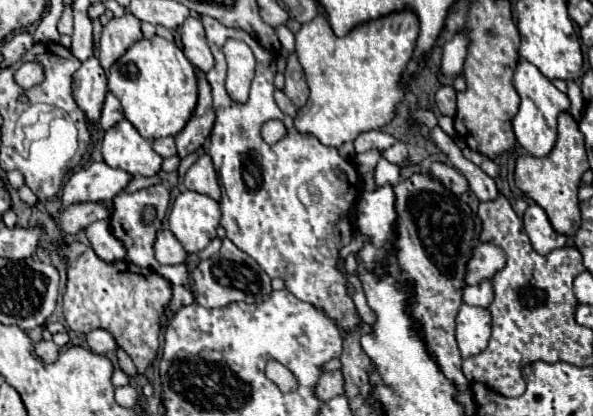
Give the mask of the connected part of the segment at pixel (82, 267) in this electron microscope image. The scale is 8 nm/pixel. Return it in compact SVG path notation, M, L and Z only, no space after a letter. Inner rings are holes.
M72 243L66 247L68 283L62 299L64 317L72 331L106 329L114 335L118 347L134 361L138 373L154 361L160 347L160 321L166 315L166 307L172 301L170 283L150 269L132 269L128 261L106 263L92 247Z

